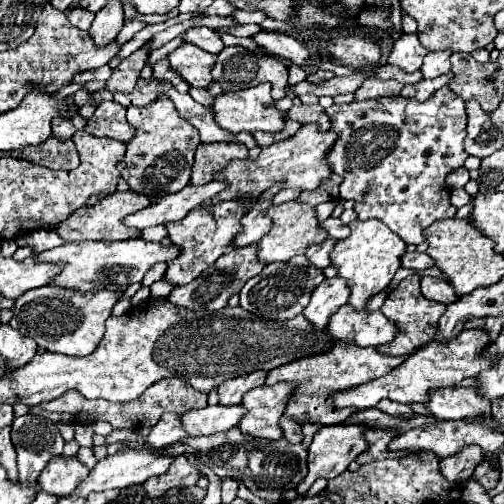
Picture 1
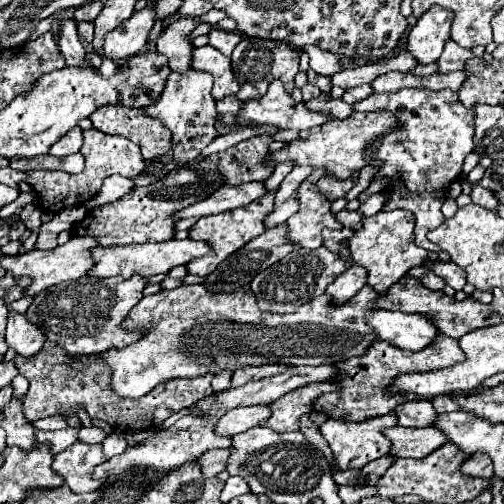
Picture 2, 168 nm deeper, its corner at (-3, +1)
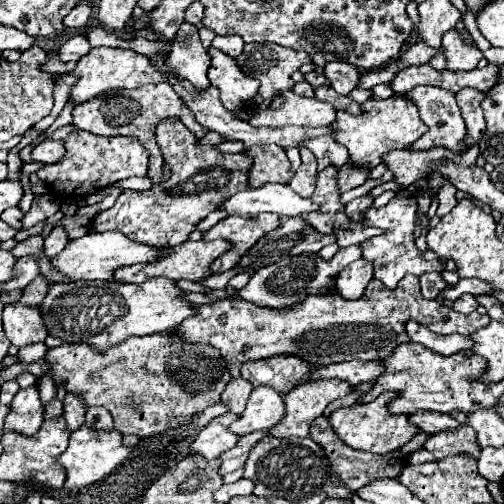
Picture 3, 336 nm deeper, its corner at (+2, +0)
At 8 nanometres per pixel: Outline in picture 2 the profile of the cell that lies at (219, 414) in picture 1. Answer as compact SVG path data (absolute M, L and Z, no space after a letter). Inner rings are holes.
M265 404L235 408L235 410L227 412L223 418L219 418L219 422L215 424L215 430L221 436L233 436L233 434L245 432L253 426L261 426L267 418L269 418L269 408Z

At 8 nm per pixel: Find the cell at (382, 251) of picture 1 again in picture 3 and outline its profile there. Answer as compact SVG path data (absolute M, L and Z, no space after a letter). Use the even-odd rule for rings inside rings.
M400 191L386 207L382 209L374 209L370 207L364 213L364 223L372 225L372 227L382 227L386 229L384 235L380 237L372 237L364 243L360 243L362 247L362 257L374 263L374 277L380 279L386 287L394 289L398 285L398 281L412 273L416 277L424 275L424 273L442 273L444 271L444 263L440 259L436 261L426 261L422 257L422 253L416 249L414 243L414 229L416 229L416 197L412 197L408 191Z

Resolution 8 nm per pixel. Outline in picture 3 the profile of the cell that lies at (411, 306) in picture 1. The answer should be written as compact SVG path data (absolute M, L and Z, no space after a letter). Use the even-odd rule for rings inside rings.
M406 275L396 289L388 289L378 279L372 279L364 297L356 301L348 301L340 295L330 293L308 295L308 299L304 299L300 307L294 307L286 313L278 309L258 307L244 299L220 299L214 305L198 305L196 309L198 313L186 319L176 329L190 343L208 343L220 349L234 377L238 375L242 363L274 355L298 355L316 367L342 363L348 359L384 359L392 355L392 351L400 343L406 343L404 327L408 319L442 335L472 335L474 331L490 323L490 317L480 315L478 311L462 315L442 303L424 299L420 293L418 277L414 275Z

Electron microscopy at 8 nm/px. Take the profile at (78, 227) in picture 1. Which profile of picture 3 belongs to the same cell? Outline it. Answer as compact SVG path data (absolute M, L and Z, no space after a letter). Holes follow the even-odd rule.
M180 119L160 121L156 127L156 143L164 155L172 155L172 177L164 183L164 187L152 187L148 191L126 189L110 209L102 211L94 219L92 231L104 233L118 229L132 241L144 245L180 245L208 213L220 209L220 203L250 189L248 171L252 171L252 159L244 153L220 153L214 145L196 145L198 137L188 131Z

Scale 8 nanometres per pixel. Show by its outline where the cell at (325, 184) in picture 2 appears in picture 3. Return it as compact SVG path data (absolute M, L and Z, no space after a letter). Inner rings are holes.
M346 163L344 167L340 167L340 173L338 173L338 189L344 193L348 189L354 189L358 185L362 185L370 175L370 169L368 167L352 167L350 163Z

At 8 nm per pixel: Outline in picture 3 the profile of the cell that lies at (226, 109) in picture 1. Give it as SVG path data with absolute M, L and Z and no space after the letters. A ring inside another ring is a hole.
M284 91L286 103L282 109L264 109L254 113L250 123L254 127L286 127L286 125L300 125L300 127L322 127L332 125L336 121L336 107L332 103L320 101L316 97L298 95L294 91Z

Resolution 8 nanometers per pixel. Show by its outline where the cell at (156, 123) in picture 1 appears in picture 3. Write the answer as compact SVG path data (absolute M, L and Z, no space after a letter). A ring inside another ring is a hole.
M182 23L178 29L176 39L172 41L172 49L166 59L168 67L176 71L180 79L190 81L196 89L204 91L210 87L208 81L208 67L210 55L208 49L202 47L198 29L190 23Z

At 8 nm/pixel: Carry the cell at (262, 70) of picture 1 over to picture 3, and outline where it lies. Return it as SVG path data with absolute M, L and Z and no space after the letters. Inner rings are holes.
M248 43L236 59L240 69L260 81L260 95L274 99L280 91L292 89L292 73L312 59L304 51L294 51L274 43Z

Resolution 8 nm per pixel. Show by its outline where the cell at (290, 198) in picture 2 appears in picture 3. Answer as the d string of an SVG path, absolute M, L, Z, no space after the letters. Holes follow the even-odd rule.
M316 161L312 163L302 163L296 171L296 175L290 181L290 187L302 195L302 197L310 197L312 191L316 189L316 175L318 175L318 165Z

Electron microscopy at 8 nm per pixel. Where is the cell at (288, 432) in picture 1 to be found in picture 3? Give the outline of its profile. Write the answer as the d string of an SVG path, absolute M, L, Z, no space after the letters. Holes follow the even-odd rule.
M320 417L312 423L312 429L310 429L310 437L326 451L328 459L330 459L330 465L332 465L332 479L340 479L346 487L350 489L358 489L358 487L364 487L368 485L370 481L374 479L380 479L380 477L400 477L400 471L408 465L408 455L404 457L402 453L388 453L388 455L372 455L372 453L362 453L362 451L356 451L352 447L348 447L346 443L340 443L340 439L336 439L336 433L332 431L332 425L328 425L328 417ZM392 461L404 461L404 463L392 463Z

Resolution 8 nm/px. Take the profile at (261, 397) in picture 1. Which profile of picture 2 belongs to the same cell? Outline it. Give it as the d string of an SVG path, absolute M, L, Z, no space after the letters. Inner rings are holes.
M319 382L281 396L277 402L269 404L269 410L273 410L273 414L267 422L263 422L263 426L271 428L277 434L299 430L299 416L309 414L313 410L313 400L337 388L339 386L333 386L331 382Z

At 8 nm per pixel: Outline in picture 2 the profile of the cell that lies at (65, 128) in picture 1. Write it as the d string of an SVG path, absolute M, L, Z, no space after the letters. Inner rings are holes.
M77 126L69 134L61 136L59 142L55 142L51 146L49 154L53 154L53 156L69 156L69 154L75 154L75 152L79 152L81 142L83 142L83 130Z

